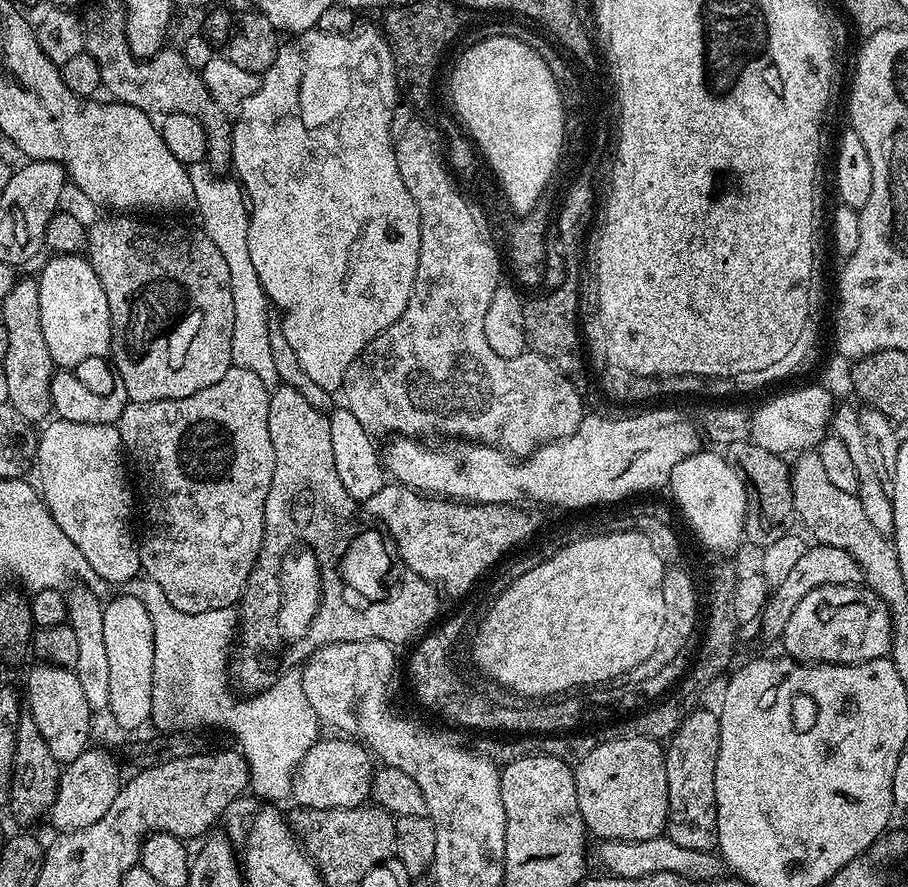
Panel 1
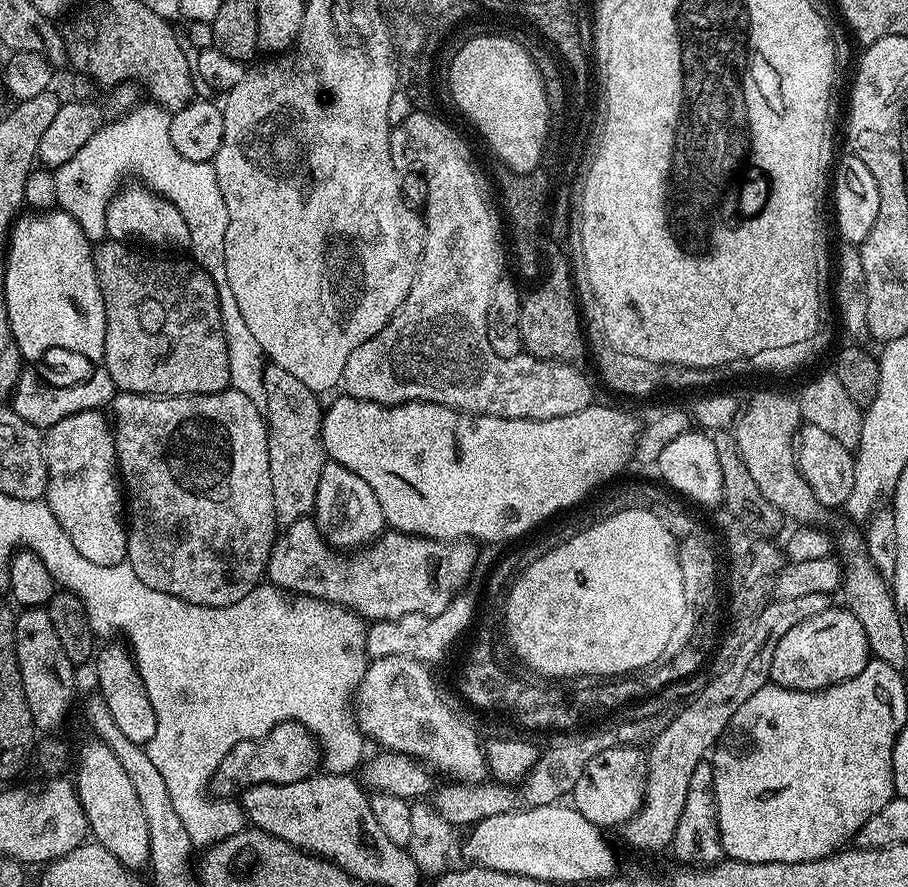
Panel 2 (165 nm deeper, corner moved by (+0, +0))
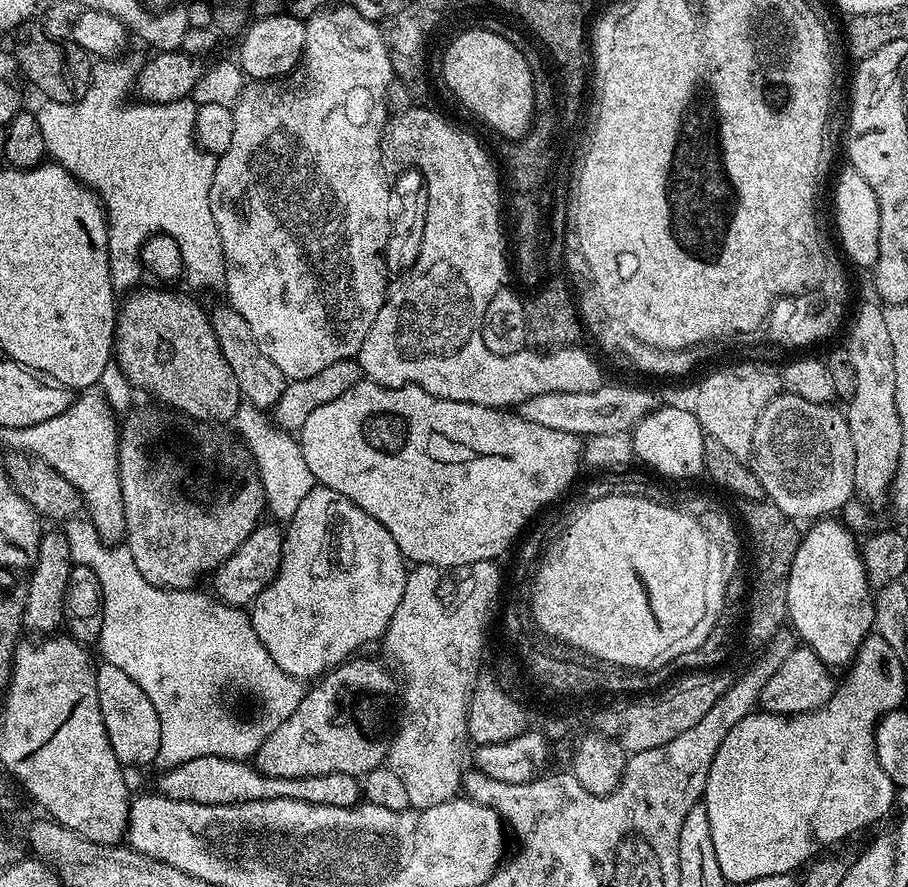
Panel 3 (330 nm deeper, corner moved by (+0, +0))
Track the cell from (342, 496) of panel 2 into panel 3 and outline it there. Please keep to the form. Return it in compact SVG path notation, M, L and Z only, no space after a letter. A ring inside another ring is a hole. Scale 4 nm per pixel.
M316 486L287 521L280 568L252 601L251 624L267 653L284 673L299 680L314 680L355 655L360 646L383 637L390 618L398 610L398 602L402 602L408 573L398 542L390 538L390 530L382 522L350 502L346 494Z

